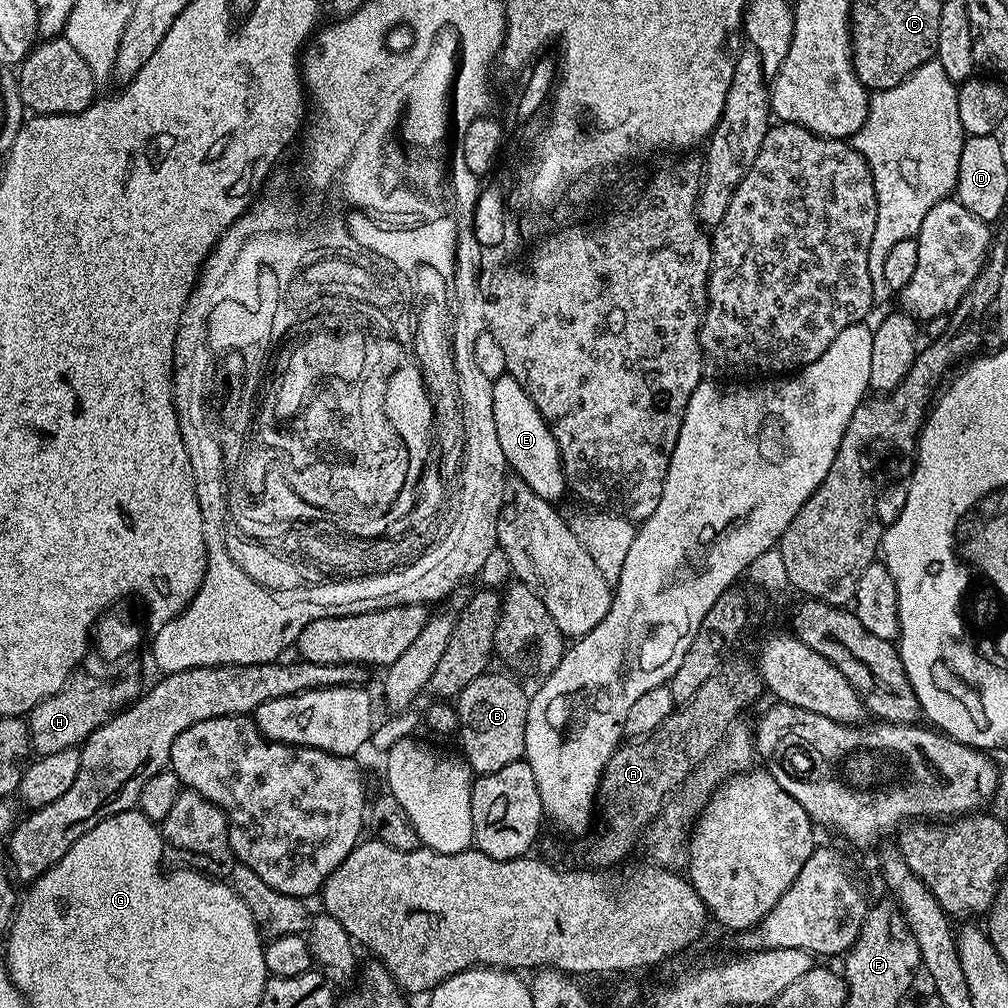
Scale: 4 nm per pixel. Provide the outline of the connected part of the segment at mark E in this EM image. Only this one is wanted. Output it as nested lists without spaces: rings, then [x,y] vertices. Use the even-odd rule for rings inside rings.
[[[507,374],[493,379],[494,390],[494,426],[498,429],[498,442],[502,446],[502,454],[506,458],[509,469],[520,475],[519,481],[529,487],[534,494],[544,500],[559,502],[569,491],[568,480],[564,477],[562,458],[558,444],[554,442],[554,434],[550,434],[550,426],[538,414],[538,406],[530,402],[530,394],[518,386],[515,378]]]

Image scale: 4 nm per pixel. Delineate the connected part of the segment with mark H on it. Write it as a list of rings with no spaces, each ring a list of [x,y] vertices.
[[[87,674],[80,675],[61,692],[38,702],[38,706],[27,713],[28,732],[32,735],[32,748],[37,757],[58,754],[58,750],[83,745],[90,733],[101,728],[117,712],[127,708],[142,692],[139,682],[132,676],[116,680],[113,684],[104,684],[108,682],[101,682]]]

